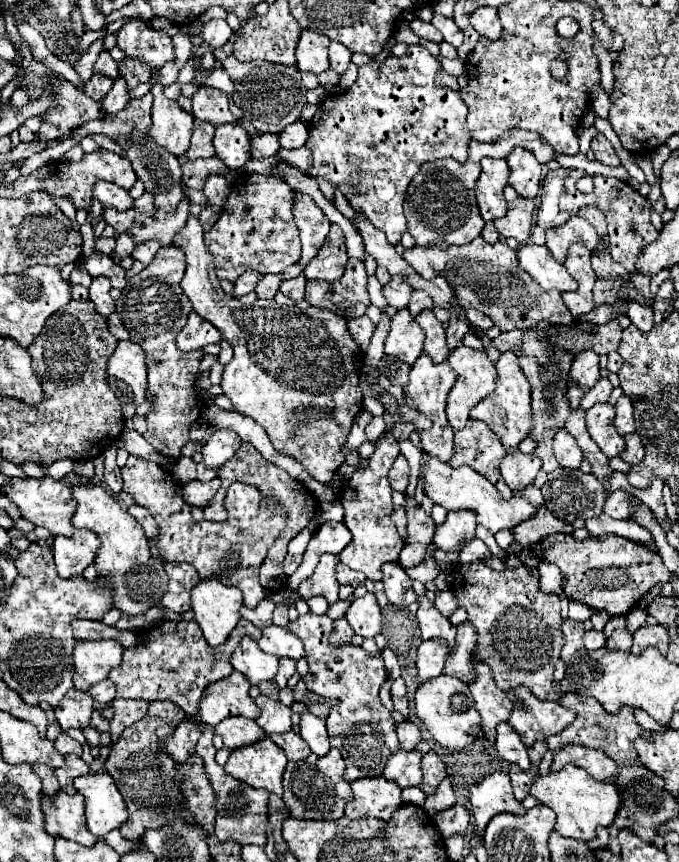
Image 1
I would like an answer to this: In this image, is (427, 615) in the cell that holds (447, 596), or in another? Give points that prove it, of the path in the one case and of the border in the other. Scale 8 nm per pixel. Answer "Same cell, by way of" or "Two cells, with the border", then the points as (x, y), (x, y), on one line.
Two cells, with the border (434, 603), (435, 607), (445, 617), (449, 618)

